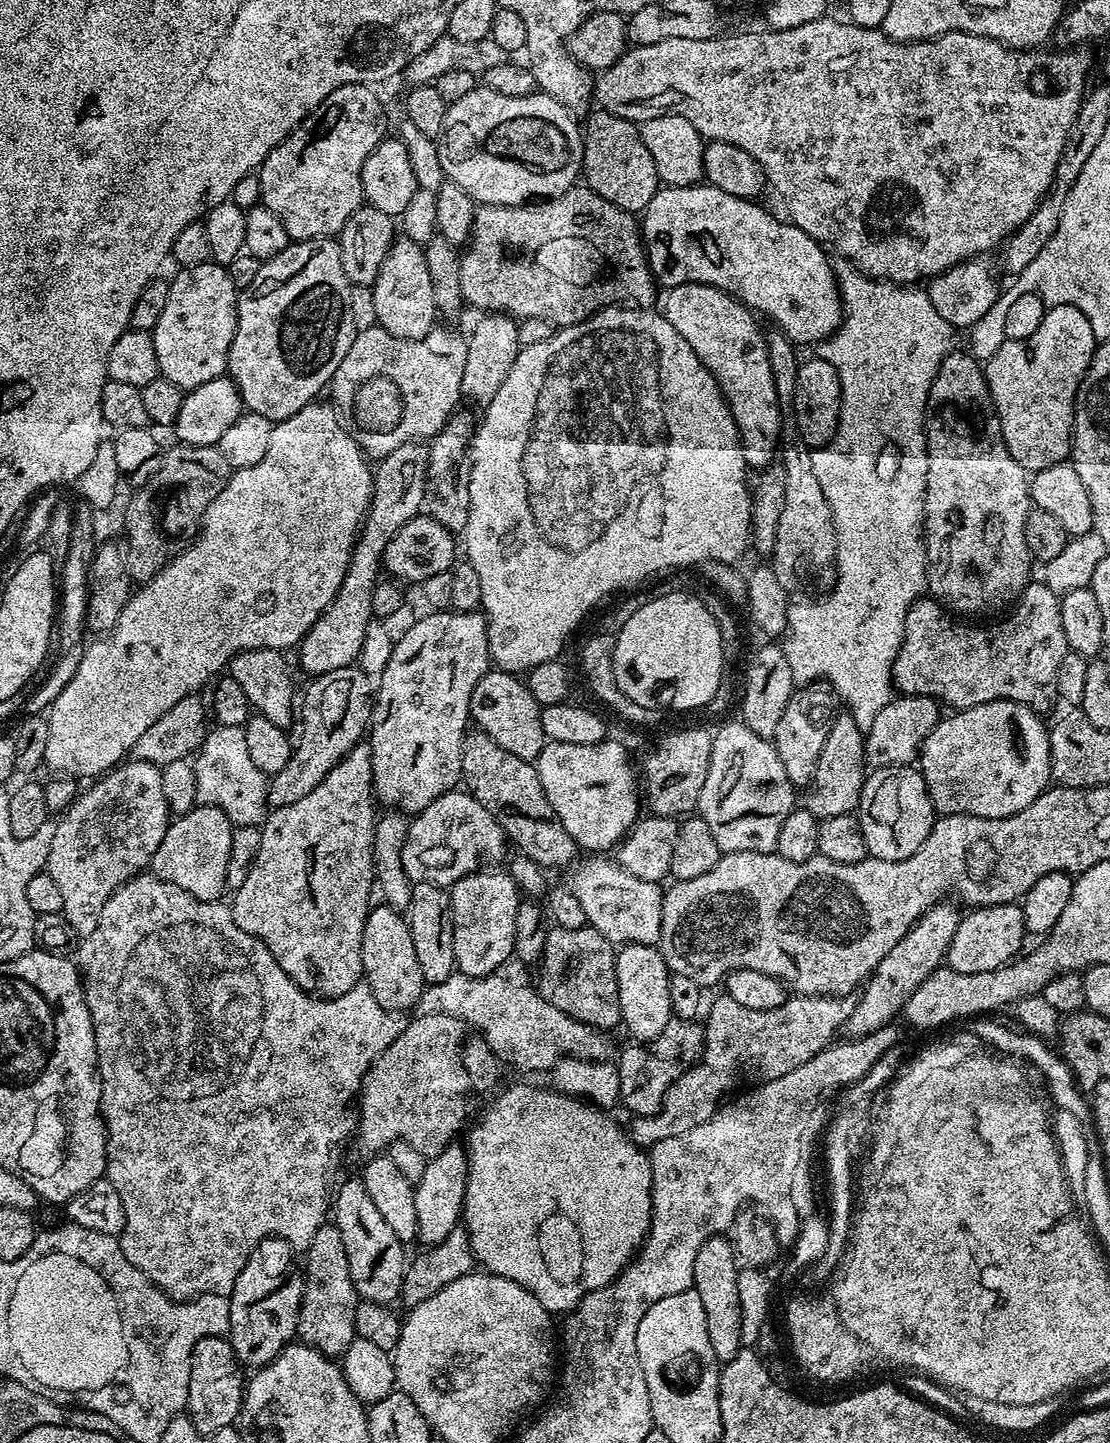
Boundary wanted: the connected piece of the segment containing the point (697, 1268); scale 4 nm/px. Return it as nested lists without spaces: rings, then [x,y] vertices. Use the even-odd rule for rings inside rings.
[[[720,1234],[709,1237],[700,1248],[700,1255],[694,1258],[692,1283],[696,1293],[702,1298],[702,1306],[706,1309],[706,1328],[710,1330],[710,1342],[714,1346],[714,1354],[721,1362],[732,1360],[742,1351],[744,1344],[742,1338],[742,1306],[738,1294],[740,1271],[733,1241]]]

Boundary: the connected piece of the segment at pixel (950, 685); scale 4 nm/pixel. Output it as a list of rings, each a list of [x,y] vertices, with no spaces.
[[[1029,582],[1020,593],[1015,601],[1014,607],[1007,613],[1009,614],[1005,620],[1000,620],[997,624],[992,624],[989,628],[971,628],[971,623],[960,622],[964,624],[951,624],[949,613],[945,611],[941,605],[937,604],[931,598],[921,598],[916,600],[910,606],[910,610],[906,614],[906,622],[904,623],[904,637],[900,643],[900,649],[896,655],[896,661],[892,663],[892,683],[905,696],[930,696],[933,700],[941,705],[947,706],[949,709],[959,710],[961,708],[973,708],[979,704],[986,702],[994,702],[995,700],[1013,700],[1019,704],[1024,704],[1027,708],[1034,708],[1037,712],[1044,714],[1051,706],[1052,700],[1057,699],[1056,695],[1056,675],[1058,674],[1058,665],[1061,664],[1062,658],[1066,658],[1069,652],[1069,646],[1066,642],[1066,630],[1062,630],[1062,610],[1060,609],[1060,597],[1054,594],[1054,590],[1050,590],[1050,586],[1046,586],[1043,582]]]

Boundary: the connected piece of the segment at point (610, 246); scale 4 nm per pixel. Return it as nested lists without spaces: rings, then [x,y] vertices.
[[[573,186],[560,196],[545,199],[543,202],[525,202],[498,206],[486,204],[477,207],[476,217],[472,223],[472,235],[460,256],[460,282],[461,292],[464,295],[465,305],[473,304],[476,308],[484,308],[485,313],[507,314],[513,318],[546,318],[553,326],[568,328],[571,324],[581,324],[594,312],[599,312],[609,306],[620,306],[631,302],[636,306],[648,306],[656,296],[658,285],[648,269],[648,257],[644,254],[642,243],[642,228],[637,217],[631,212],[623,212],[618,206],[606,202],[598,193],[587,186]]]

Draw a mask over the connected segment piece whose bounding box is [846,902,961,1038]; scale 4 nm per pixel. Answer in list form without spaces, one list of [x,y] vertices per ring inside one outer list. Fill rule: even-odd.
[[[952,902],[937,904],[924,919],[908,931],[906,938],[902,938],[902,942],[898,942],[894,950],[890,950],[890,954],[886,954],[886,958],[882,958],[875,972],[868,977],[862,990],[864,994],[852,1005],[852,1013],[846,1025],[849,1037],[868,1036],[893,1023],[897,1019],[895,1016],[899,1017],[903,1013],[918,986],[922,986],[922,982],[926,982],[926,978],[930,978],[930,974],[934,974],[937,968],[945,963],[948,947],[954,938],[954,930],[958,930],[961,918],[961,913],[956,912],[957,905],[948,903]]]

